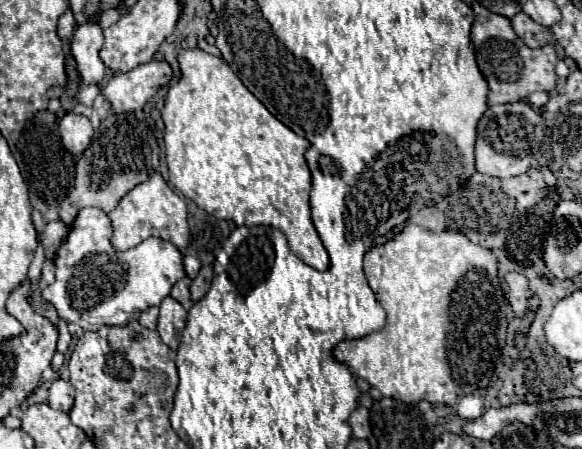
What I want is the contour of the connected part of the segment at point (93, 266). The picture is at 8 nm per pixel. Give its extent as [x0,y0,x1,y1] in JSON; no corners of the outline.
[41,207,185,329]

